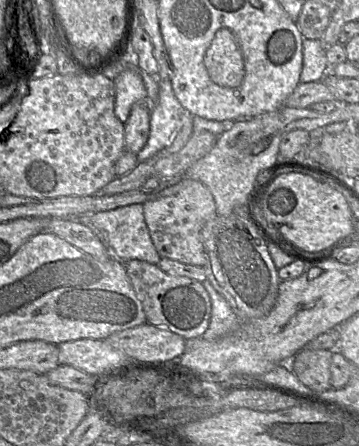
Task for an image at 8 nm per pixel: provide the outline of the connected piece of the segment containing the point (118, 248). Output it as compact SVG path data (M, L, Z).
M135 203L113 210L84 215L90 215L91 222L105 232L107 247L117 259L123 262L136 259L156 265L160 262L162 257L158 254L152 242L143 214L143 204Z

